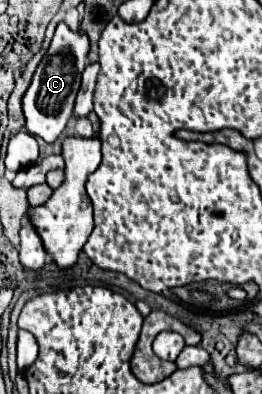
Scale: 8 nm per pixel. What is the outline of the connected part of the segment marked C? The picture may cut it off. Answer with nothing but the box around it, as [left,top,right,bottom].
[23,22,89,144]

